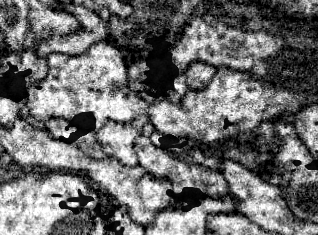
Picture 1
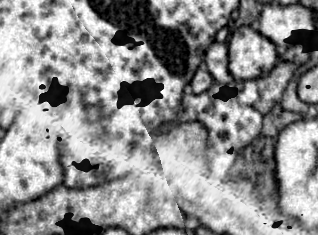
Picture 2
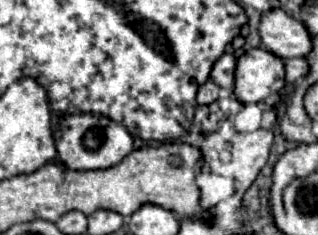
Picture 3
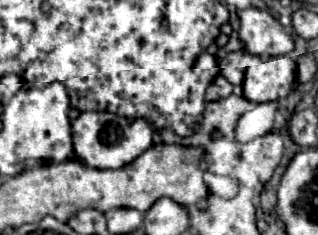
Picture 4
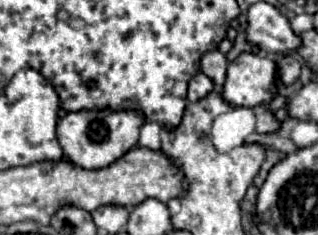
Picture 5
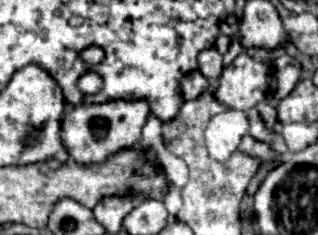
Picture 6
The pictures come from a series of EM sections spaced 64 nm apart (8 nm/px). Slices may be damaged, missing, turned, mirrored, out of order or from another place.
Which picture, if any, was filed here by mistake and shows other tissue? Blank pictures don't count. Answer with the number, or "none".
1

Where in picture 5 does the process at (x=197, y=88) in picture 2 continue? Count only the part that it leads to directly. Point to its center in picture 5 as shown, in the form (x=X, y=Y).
(x=199, y=88)

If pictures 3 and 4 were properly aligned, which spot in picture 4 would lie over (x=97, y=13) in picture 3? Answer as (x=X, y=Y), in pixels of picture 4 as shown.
(x=82, y=14)

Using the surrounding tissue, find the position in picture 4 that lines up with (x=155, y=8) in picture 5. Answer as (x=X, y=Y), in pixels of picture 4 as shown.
(x=140, y=9)

